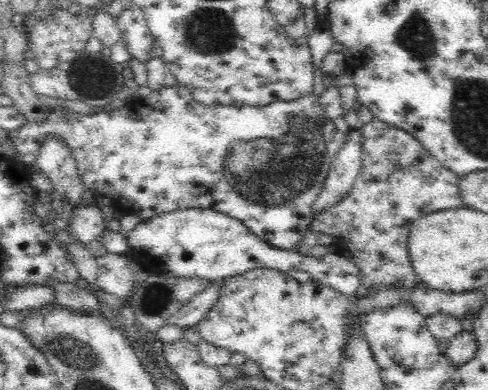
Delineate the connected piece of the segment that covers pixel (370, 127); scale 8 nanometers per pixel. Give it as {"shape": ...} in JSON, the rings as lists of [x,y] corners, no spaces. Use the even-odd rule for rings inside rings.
{"shape":[[[374,116],[372,121],[360,123],[358,128],[361,135],[360,151],[362,165],[359,176],[357,176],[357,180],[355,180],[355,184],[353,184],[353,190],[349,192],[349,195],[341,201],[340,204],[333,206],[330,210],[328,209],[323,213],[315,215],[310,229],[316,234],[319,232],[332,236],[332,249],[355,264],[357,271],[359,271],[359,283],[362,293],[373,292],[373,290],[383,290],[383,288],[384,290],[401,290],[402,288],[402,290],[406,290],[406,292],[413,292],[413,288],[417,288],[417,282],[420,281],[417,279],[415,272],[413,272],[411,262],[409,261],[409,230],[417,219],[434,214],[435,212],[449,211],[450,209],[463,208],[463,206],[465,206],[461,197],[461,189],[459,189],[460,177],[448,168],[445,168],[434,156],[431,156],[431,153],[426,148],[423,148],[423,145],[415,139],[413,135],[402,128],[387,124],[374,118]]]}

